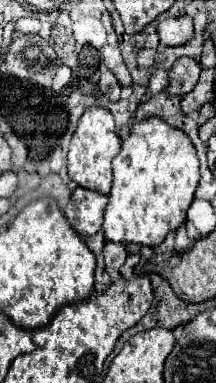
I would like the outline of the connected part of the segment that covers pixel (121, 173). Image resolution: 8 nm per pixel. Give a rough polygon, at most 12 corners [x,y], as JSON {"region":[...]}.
{"region":[[132,124],[112,162],[112,242],[158,246],[200,180],[186,132]]}

